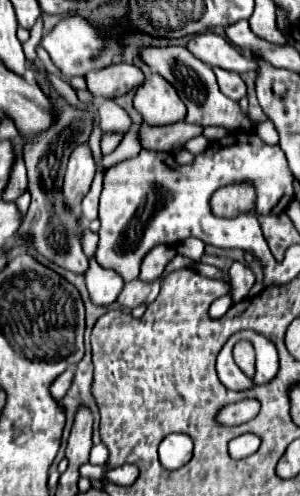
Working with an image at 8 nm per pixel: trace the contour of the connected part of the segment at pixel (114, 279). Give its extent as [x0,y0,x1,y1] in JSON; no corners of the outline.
[85,260,123,306]

